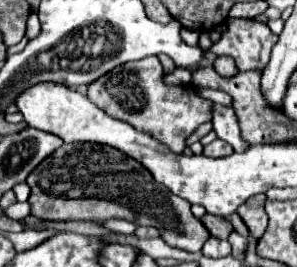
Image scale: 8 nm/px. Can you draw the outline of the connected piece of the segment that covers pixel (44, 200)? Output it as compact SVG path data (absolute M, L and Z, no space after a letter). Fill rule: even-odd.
M64 143L28 175L26 183L32 189L28 199L32 217L88 221L118 217L136 225L154 225L160 229L164 241L186 251L200 251L210 237L202 221L192 215L190 203L170 193L164 185L158 185L146 167L112 147Z

